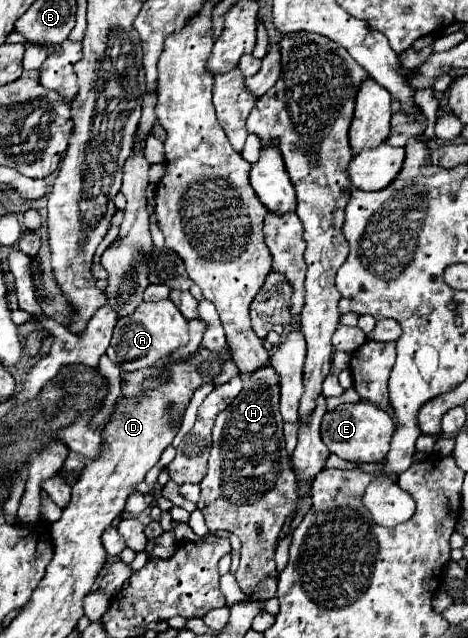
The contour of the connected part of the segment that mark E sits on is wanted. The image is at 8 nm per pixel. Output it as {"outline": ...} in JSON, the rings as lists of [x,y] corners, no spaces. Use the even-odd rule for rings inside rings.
{"outline":[[[359,401],[355,405],[339,405],[333,411],[327,411],[321,423],[321,439],[331,453],[345,461],[355,463],[381,463],[389,451],[389,441],[395,433],[395,423],[391,417],[375,407],[373,403]]]}

